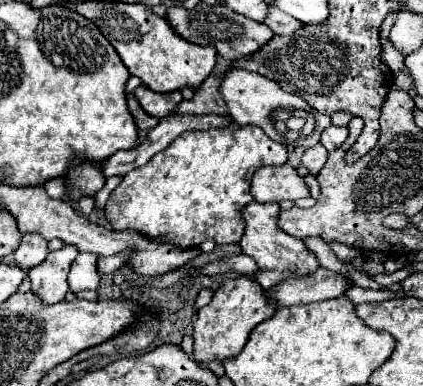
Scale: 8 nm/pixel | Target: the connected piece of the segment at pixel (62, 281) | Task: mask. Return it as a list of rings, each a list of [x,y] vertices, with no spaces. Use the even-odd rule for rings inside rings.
[[[65,245],[63,249],[49,253],[43,263],[29,269],[27,275],[31,279],[31,291],[43,305],[53,305],[65,299],[65,293],[69,291],[67,273],[77,255],[79,251],[73,245]]]

